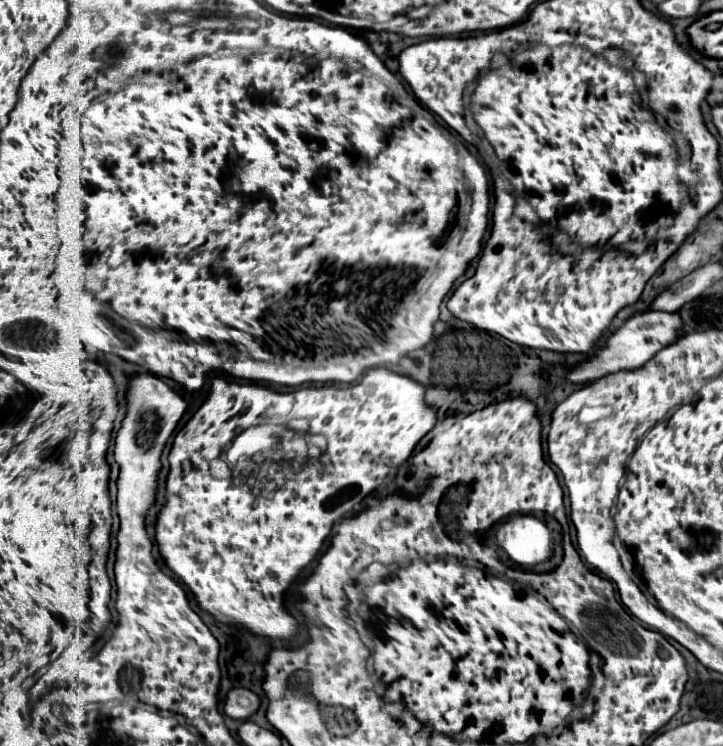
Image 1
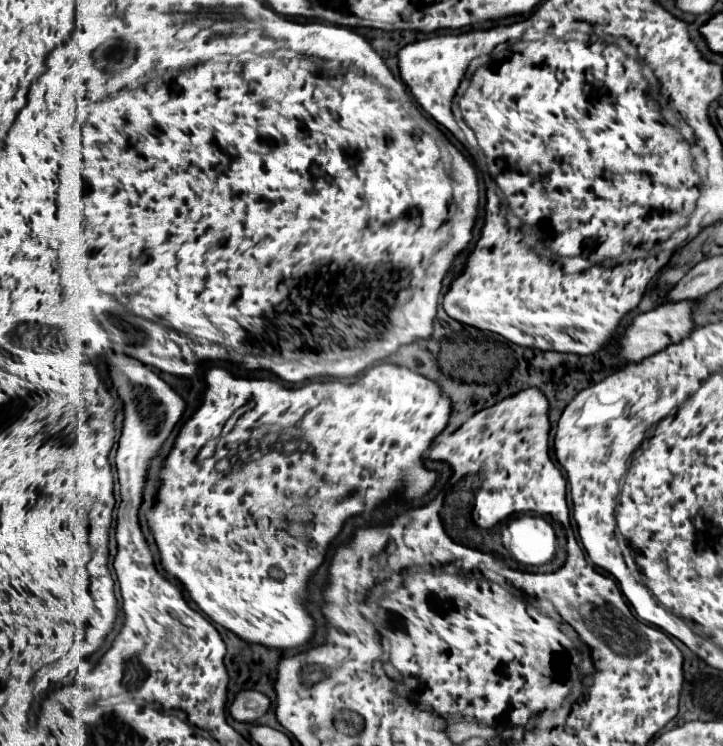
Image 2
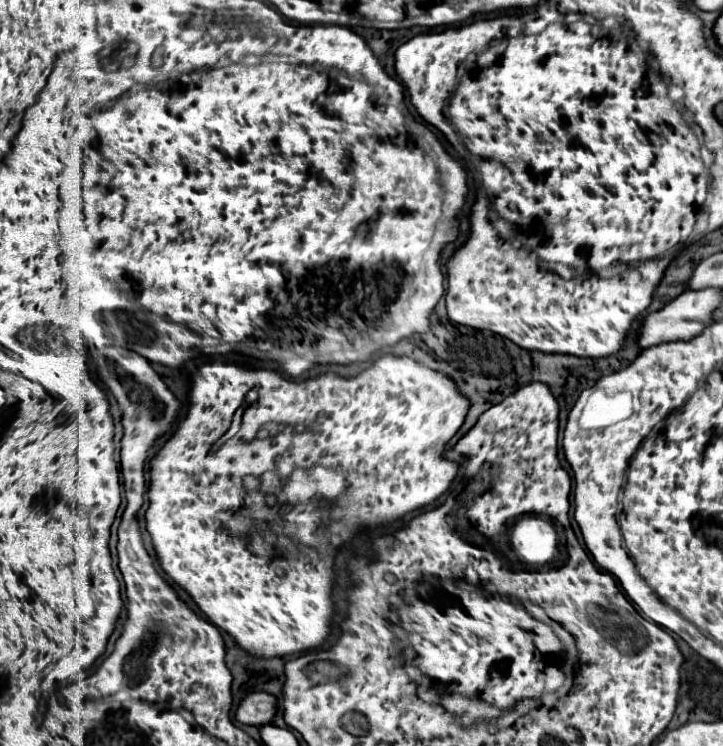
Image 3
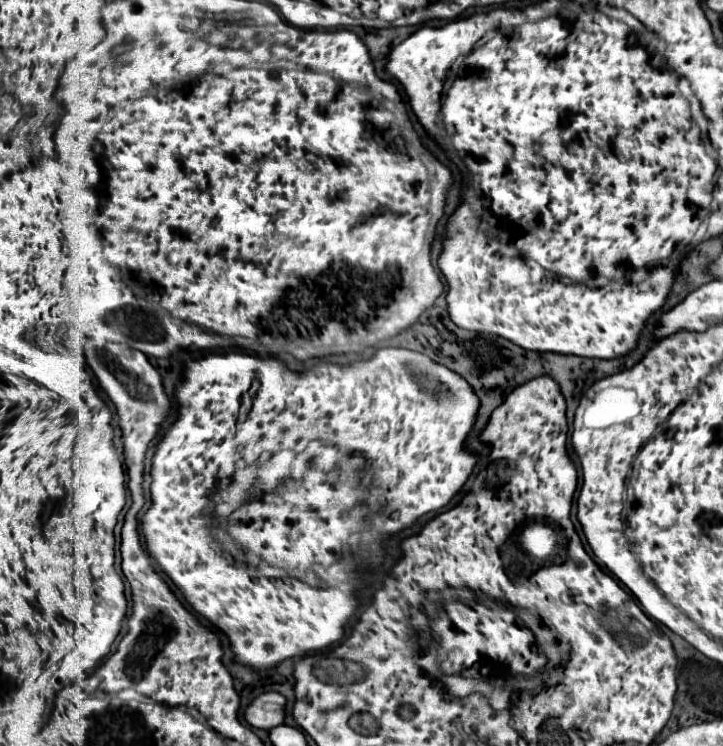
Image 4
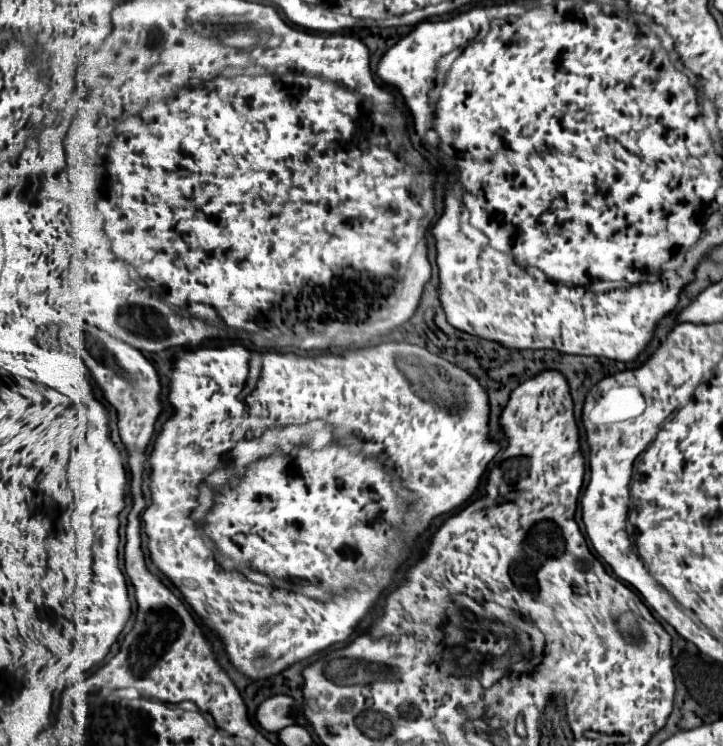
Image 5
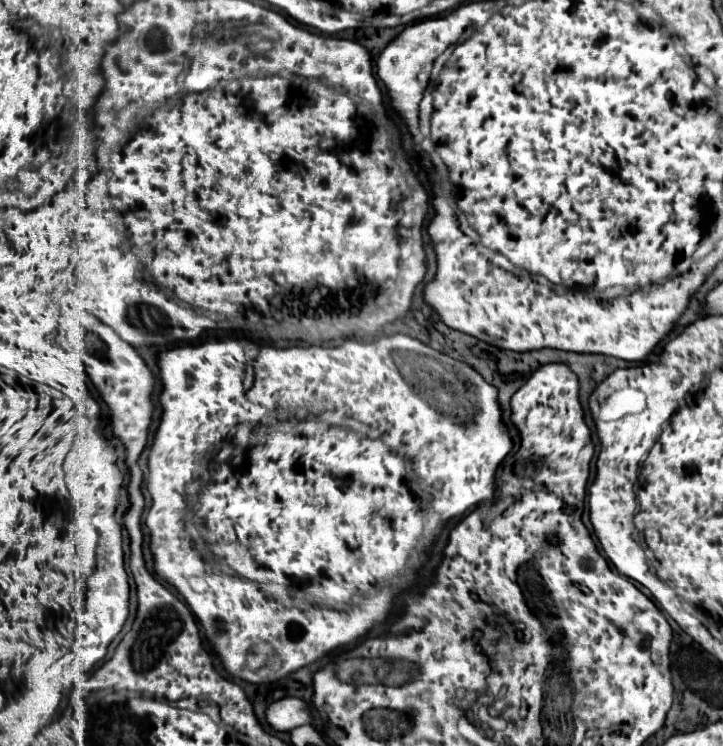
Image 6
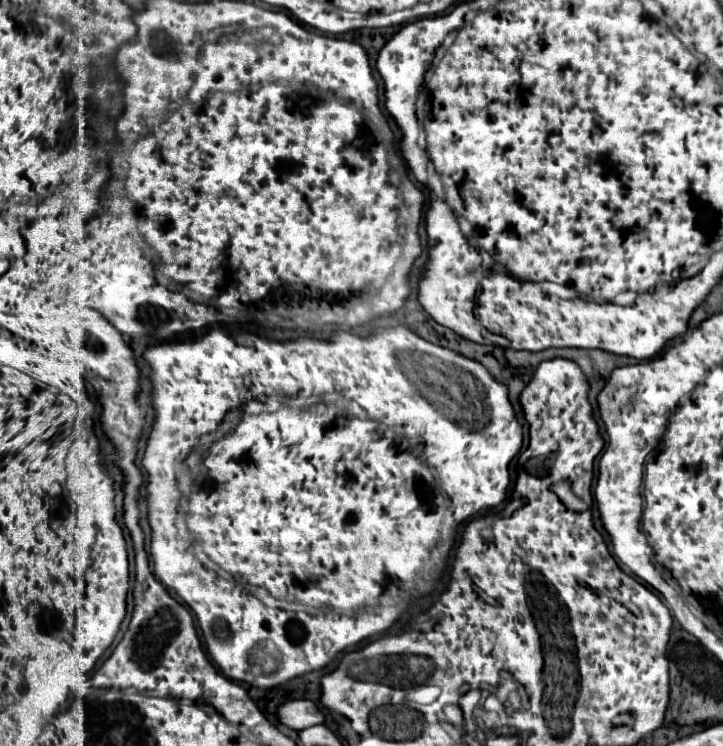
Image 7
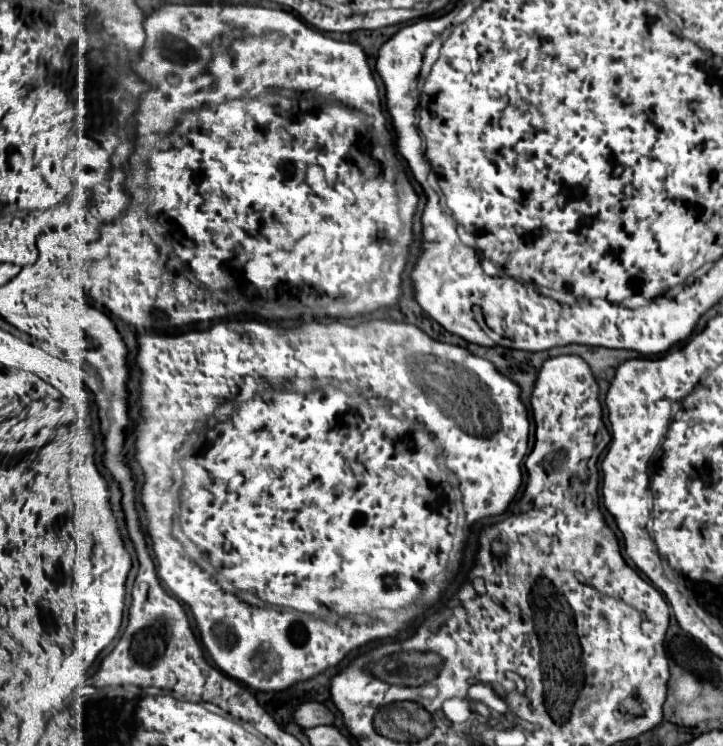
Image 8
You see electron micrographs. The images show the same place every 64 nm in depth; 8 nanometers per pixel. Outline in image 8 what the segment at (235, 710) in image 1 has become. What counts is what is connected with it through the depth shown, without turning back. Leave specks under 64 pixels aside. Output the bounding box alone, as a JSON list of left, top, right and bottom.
[292,702,334,728]

